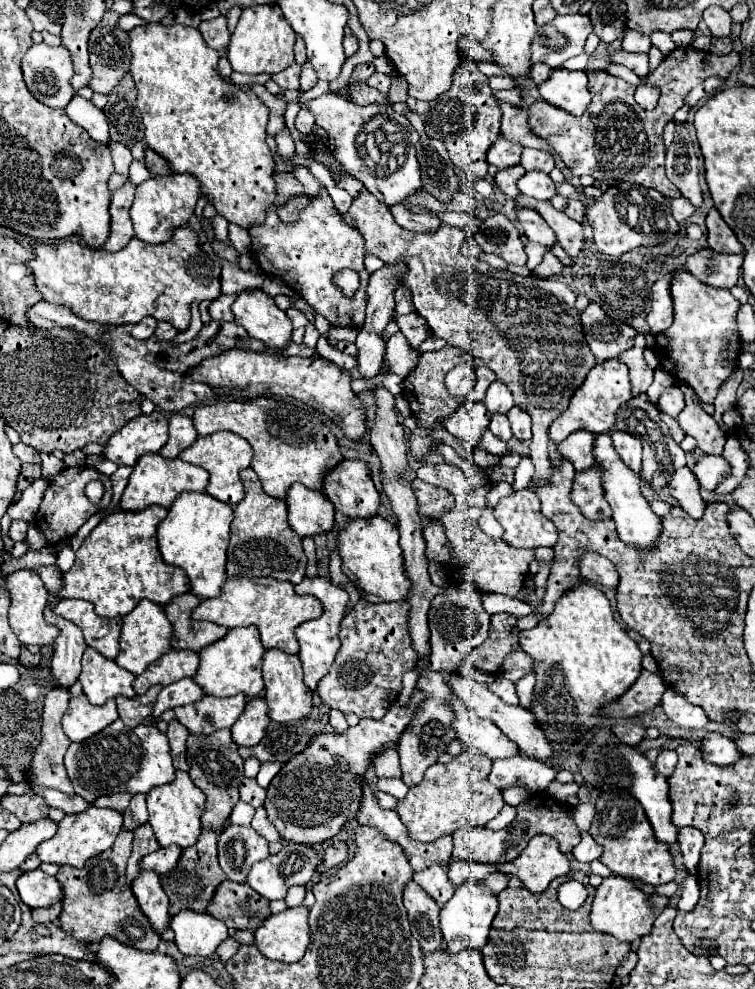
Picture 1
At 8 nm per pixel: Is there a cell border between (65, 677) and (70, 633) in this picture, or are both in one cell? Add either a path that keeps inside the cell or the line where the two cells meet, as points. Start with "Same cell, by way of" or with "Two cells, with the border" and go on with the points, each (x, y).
Same cell, by way of (68, 674)

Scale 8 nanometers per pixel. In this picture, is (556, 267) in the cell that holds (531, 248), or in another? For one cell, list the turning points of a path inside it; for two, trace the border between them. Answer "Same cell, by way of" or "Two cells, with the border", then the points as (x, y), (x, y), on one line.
Two cells, with the border (532, 271), (539, 264), (541, 264), (541, 262), (543, 262), (545, 254), (549, 251)

